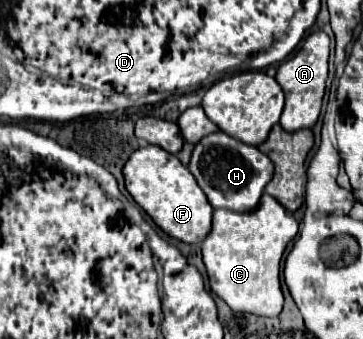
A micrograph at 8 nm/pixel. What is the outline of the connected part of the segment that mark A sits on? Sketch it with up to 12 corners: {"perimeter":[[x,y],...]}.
{"perimeter":[[314,31],[280,65],[280,125],[294,133],[318,121],[330,37]]}

